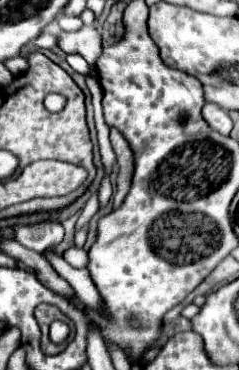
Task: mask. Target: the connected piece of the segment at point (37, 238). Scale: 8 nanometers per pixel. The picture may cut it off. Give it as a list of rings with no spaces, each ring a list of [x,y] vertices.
[[[40,223],[34,227],[16,227],[16,241],[40,255],[58,247],[64,239],[64,227],[58,223]]]

